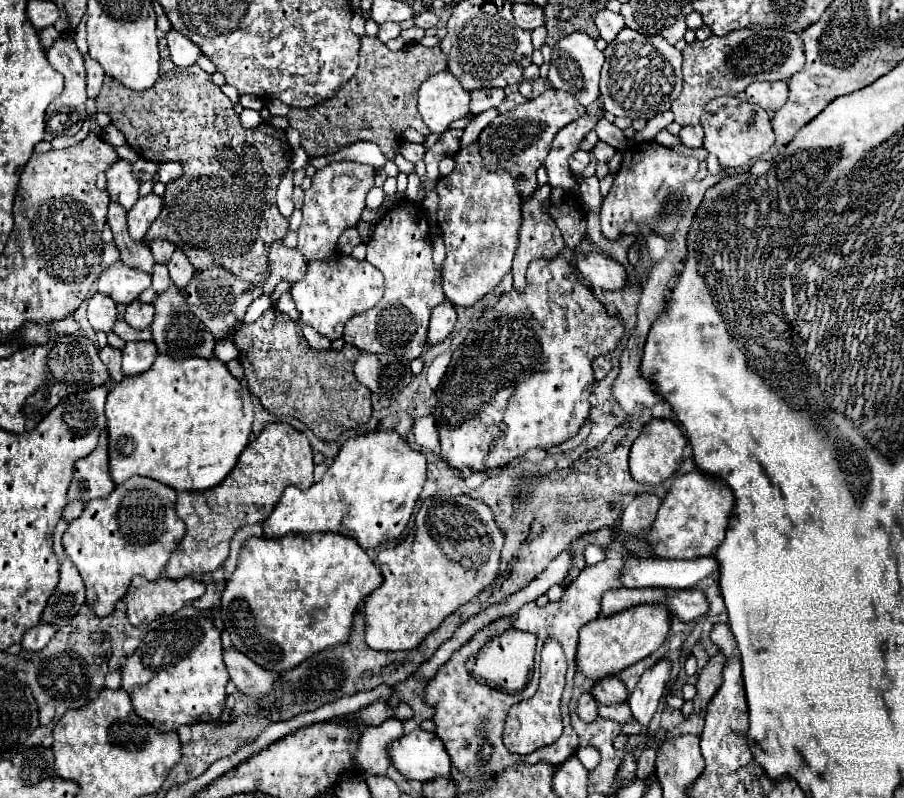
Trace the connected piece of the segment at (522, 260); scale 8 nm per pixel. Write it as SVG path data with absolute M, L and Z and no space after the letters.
M543 184L535 190L535 194L527 202L523 202L523 224L521 224L521 230L519 230L519 248L515 252L513 270L511 270L513 280L515 280L513 288L517 292L523 292L523 288L525 288L525 270L527 270L531 260L535 260L535 258L555 258L555 256L563 254L565 248L567 248L555 220L545 212L545 206L547 206L549 198L551 198L551 186Z

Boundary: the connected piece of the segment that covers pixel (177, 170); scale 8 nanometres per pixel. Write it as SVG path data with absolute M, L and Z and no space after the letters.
M165 162L165 164L159 164L159 180L163 184L171 182L171 180L177 180L177 176L183 174L183 164L179 162Z

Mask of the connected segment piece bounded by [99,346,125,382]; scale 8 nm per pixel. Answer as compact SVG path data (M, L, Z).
M105 346L99 350L99 356L103 360L103 364L109 368L111 372L111 380L113 382L121 382L125 376L121 372L121 350L113 348L113 346Z

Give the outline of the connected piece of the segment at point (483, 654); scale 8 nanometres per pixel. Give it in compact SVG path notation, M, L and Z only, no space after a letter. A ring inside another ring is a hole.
M509 628L503 634L493 636L491 642L485 642L483 648L479 648L479 652L467 660L467 670L469 674L477 680L483 682L491 688L497 690L505 690L505 692L513 692L513 690L521 690L527 680L529 674L533 670L533 654L535 654L535 644L537 644L537 636L517 630L517 628Z

